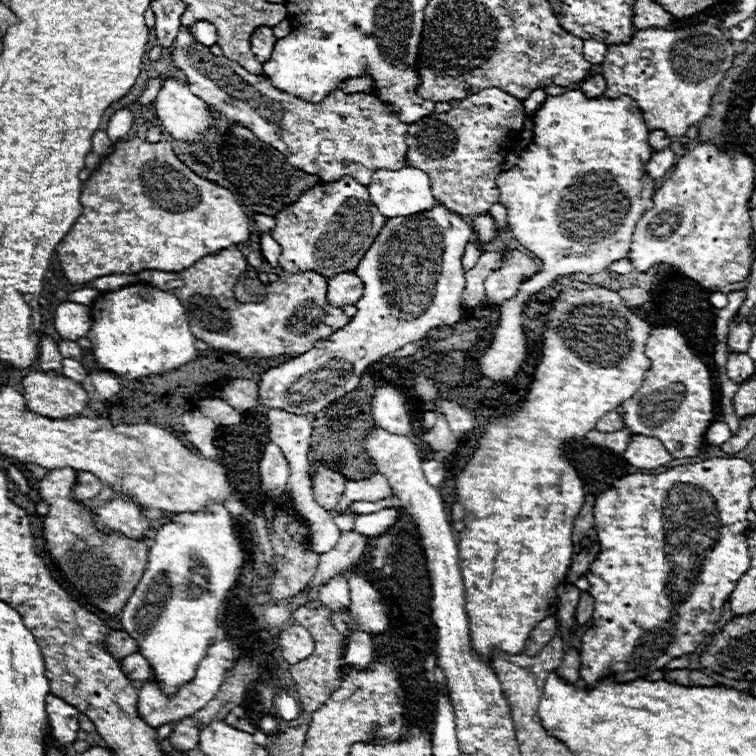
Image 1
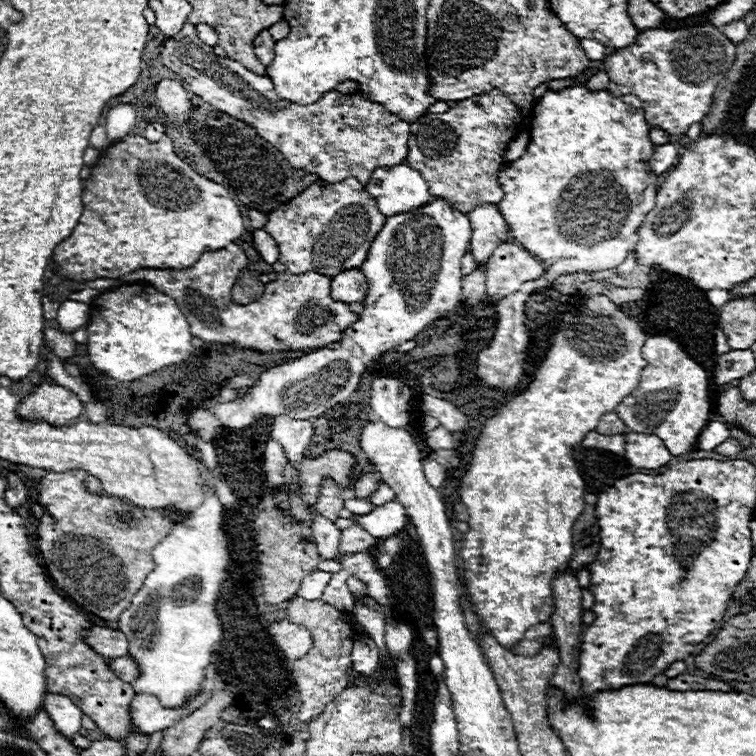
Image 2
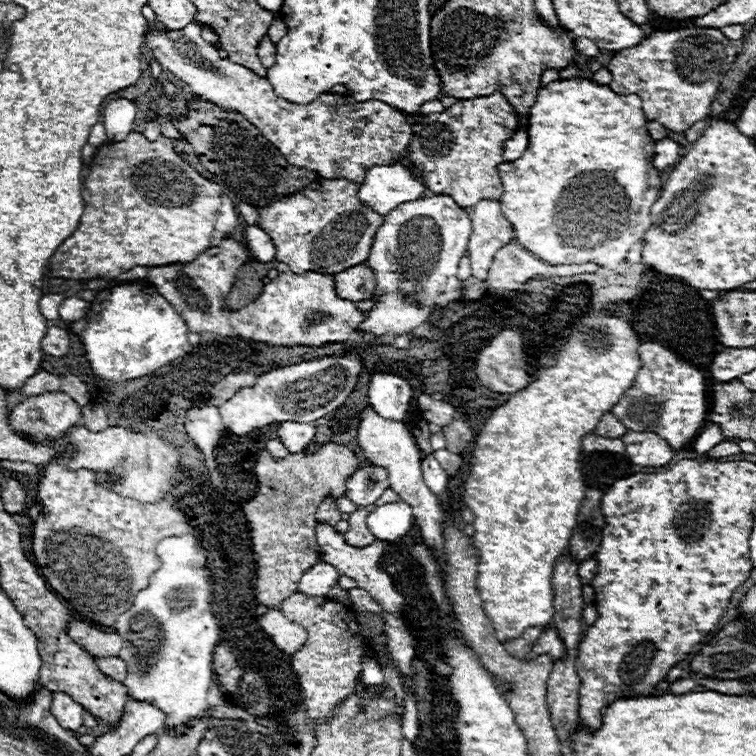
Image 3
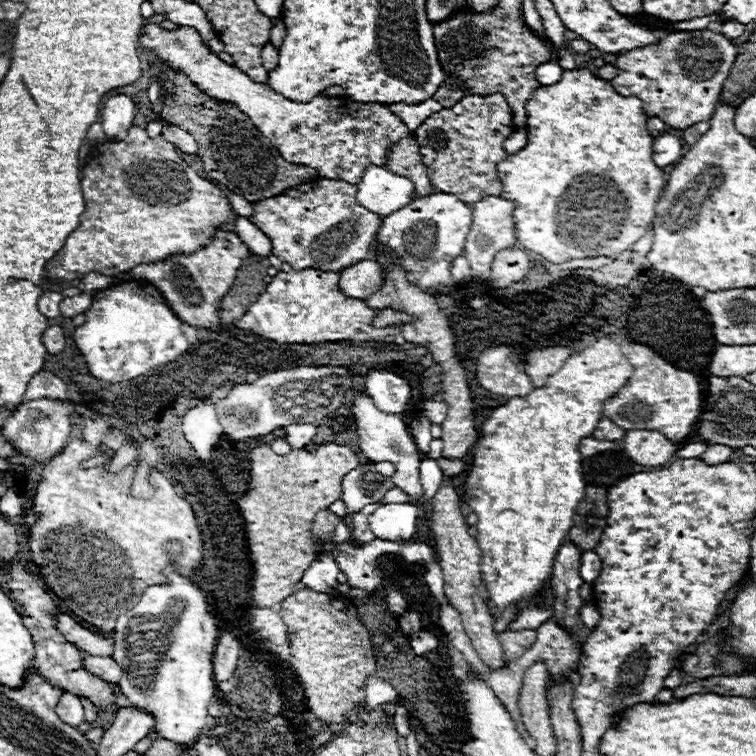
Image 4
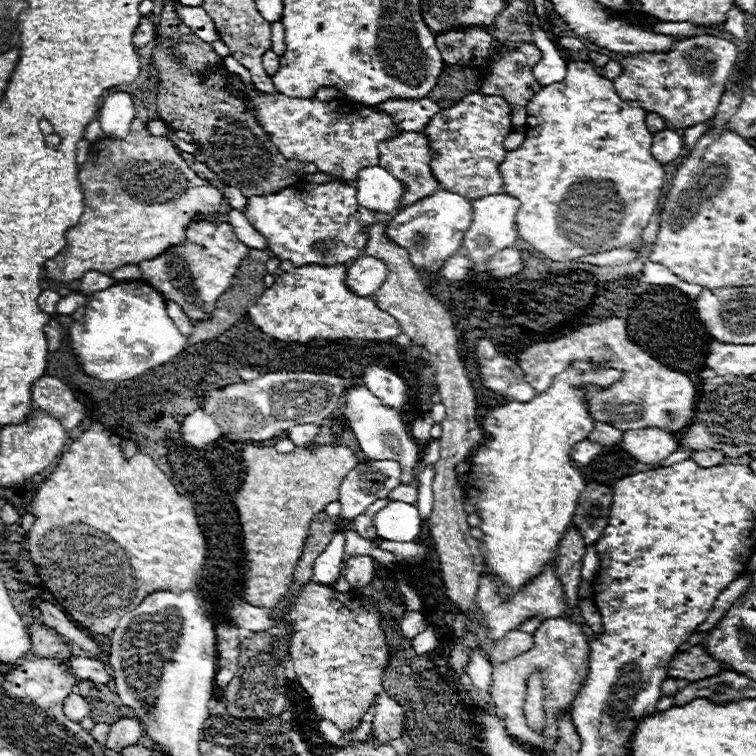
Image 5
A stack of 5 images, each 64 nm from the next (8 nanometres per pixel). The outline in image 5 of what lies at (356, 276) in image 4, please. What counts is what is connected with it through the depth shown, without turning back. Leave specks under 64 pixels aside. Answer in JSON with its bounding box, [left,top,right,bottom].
[348,258,388,296]

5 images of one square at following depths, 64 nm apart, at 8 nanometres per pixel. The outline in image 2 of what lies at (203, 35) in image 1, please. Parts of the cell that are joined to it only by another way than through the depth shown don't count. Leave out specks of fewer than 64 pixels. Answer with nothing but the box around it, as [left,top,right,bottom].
[198,24,218,46]

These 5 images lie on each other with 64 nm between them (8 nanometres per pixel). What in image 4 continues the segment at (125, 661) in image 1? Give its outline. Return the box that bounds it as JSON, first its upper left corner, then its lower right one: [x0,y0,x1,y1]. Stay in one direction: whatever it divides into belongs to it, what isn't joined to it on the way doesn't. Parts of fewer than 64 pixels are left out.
[82,654,122,684]

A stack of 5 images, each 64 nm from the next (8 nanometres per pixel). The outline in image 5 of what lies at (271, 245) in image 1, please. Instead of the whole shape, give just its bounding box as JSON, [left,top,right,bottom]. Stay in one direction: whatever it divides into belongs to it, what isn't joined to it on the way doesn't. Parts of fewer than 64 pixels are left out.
[228,208,266,250]

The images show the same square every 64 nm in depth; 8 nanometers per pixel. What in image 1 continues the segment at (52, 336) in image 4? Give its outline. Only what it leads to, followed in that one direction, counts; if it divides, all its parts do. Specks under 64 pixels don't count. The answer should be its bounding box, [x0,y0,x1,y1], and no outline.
[58,340,82,360]

